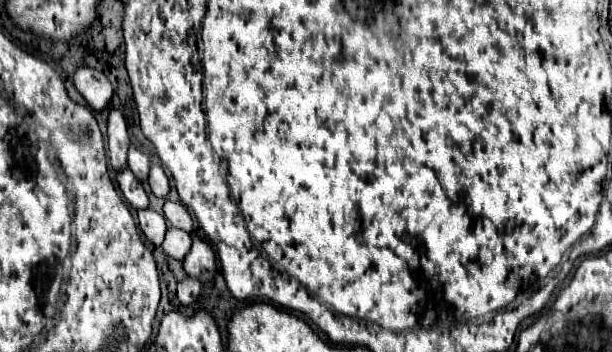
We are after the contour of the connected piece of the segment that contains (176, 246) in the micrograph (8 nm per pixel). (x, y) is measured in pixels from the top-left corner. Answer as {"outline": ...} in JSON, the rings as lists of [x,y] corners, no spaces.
{"outline":[[[169,227],[167,229],[167,235],[165,235],[165,241],[163,241],[163,251],[173,257],[173,259],[183,259],[189,249],[191,249],[191,235],[181,231],[181,229],[175,229],[175,227]]]}

